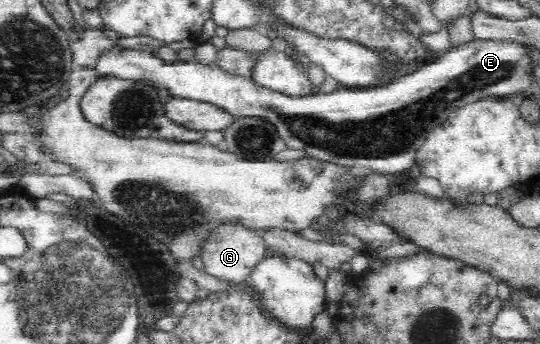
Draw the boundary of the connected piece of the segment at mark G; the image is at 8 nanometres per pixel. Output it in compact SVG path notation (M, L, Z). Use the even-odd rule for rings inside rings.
M221 226L213 232L209 241L205 242L201 261L206 274L237 284L246 281L266 255L268 250L259 233L242 226Z

